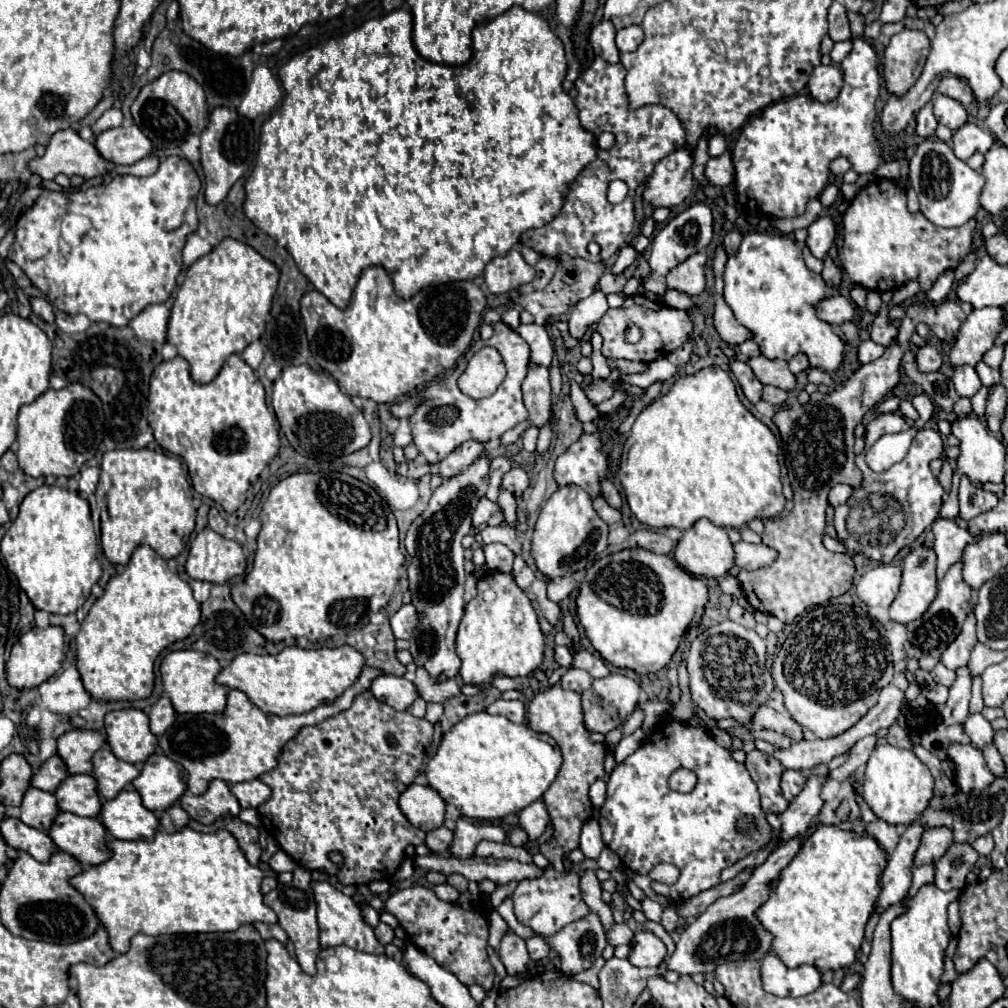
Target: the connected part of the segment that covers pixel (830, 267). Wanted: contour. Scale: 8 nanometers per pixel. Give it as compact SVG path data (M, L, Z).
M826 257L824 259L824 269L822 269L822 279L824 279L824 283L826 285L830 285L830 287L838 287L840 285L840 281L842 281L842 271L834 265L834 261L830 259L830 257Z

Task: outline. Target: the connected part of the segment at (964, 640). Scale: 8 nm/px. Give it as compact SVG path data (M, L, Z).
M968 613L968 617L964 619L960 635L956 637L956 641L952 641L952 645L948 645L948 649L941 656L941 662L952 671L956 667L966 665L976 641L978 641L976 639L976 617L974 617L974 613Z

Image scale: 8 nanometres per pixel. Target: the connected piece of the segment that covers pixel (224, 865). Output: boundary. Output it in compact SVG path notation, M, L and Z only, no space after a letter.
M190 827L176 833L158 829L154 841L108 839L106 847L112 851L112 857L96 867L86 867L80 875L70 879L70 885L82 893L88 905L92 905L98 921L108 933L110 947L116 953L126 953L130 949L130 939L138 933L218 933L236 931L242 923L278 923L276 913L262 901L260 883L264 879L264 871L246 861L238 841L226 829L218 829L214 833L198 833Z

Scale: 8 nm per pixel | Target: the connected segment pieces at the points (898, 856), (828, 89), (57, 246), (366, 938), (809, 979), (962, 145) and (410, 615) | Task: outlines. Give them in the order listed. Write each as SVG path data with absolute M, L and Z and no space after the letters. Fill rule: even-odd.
M912 823L906 827L904 835L900 837L900 843L896 851L888 857L888 867L882 875L882 893L876 899L874 913L884 913L888 907L900 903L910 889L912 883L912 859L920 845L924 829L918 823Z
M818 65L808 81L808 91L818 101L832 101L842 89L842 73L834 65Z
M166 157L158 171L148 177L118 175L110 183L90 187L70 197L56 191L44 191L36 203L18 217L14 231L16 237L8 257L28 275L32 285L66 315L84 313L90 321L106 321L114 327L126 327L144 307L164 303L176 287L182 271L184 241L198 229L196 197L200 187L200 177L186 159ZM72 209L74 213L88 217L92 223L92 229L84 235L78 247L68 245L60 235L60 223Z
M312 881L312 891L318 907L318 929L320 929L320 947L336 947L336 945L348 945L356 951L364 953L384 953L384 947L376 941L374 931L370 925L364 923L360 907L354 903L352 897L338 891L334 885L326 881Z
M774 953L764 955L760 961L760 977L764 989L778 997L802 997L822 985L816 967L798 965L796 969L788 969Z
M966 123L962 125L958 131L954 131L952 135L952 145L954 145L954 153L958 159L966 161L968 157L972 157L976 151L986 153L992 143L996 141L994 133L990 133L988 129L974 125L974 123Z
M402 605L392 617L390 617L390 627L392 627L392 633L396 639L410 639L412 637L412 631L416 627L416 609L414 605Z

